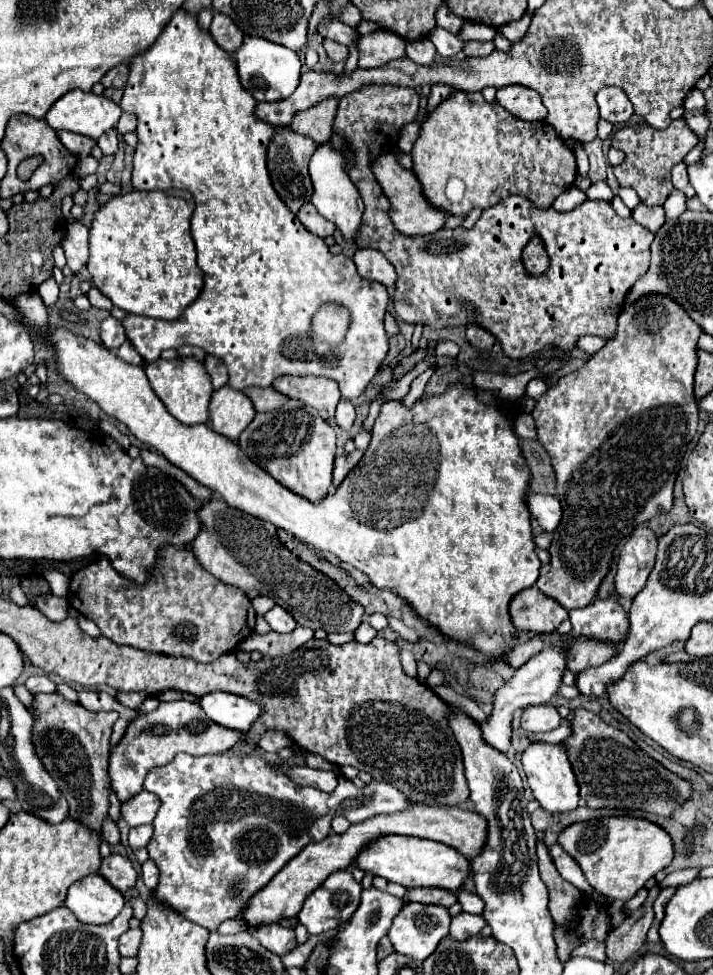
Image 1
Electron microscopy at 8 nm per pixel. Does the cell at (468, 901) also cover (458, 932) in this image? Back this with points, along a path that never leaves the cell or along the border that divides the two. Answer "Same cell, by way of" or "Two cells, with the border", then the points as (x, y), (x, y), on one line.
Two cells, with the border (462, 911), (466, 911), (467, 913), (472, 914), (483, 914)

